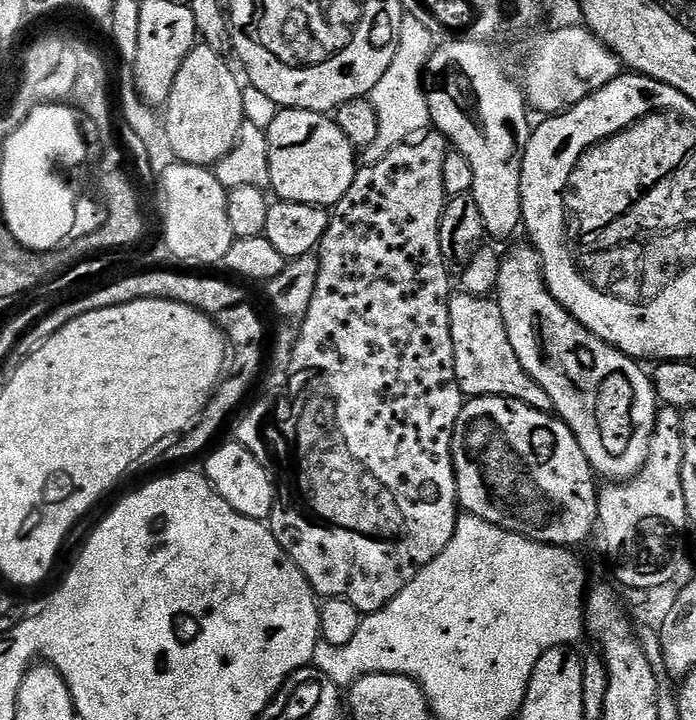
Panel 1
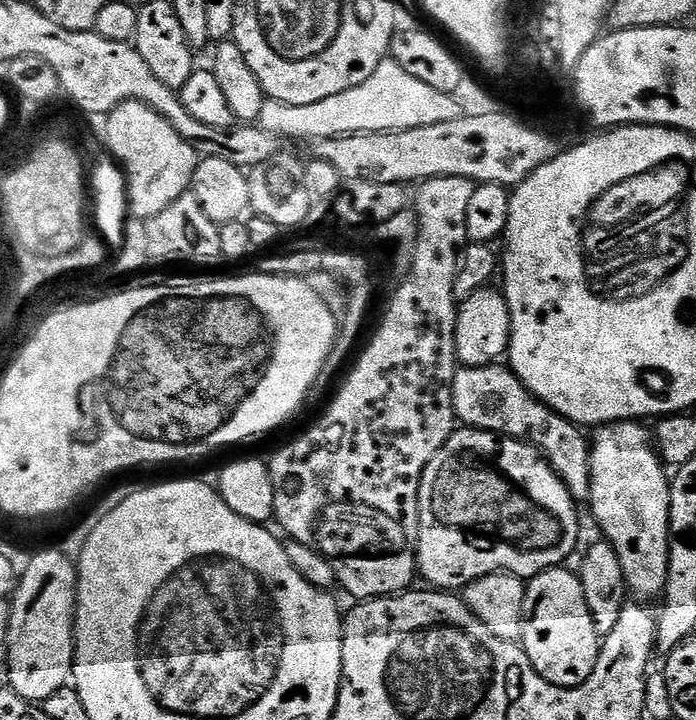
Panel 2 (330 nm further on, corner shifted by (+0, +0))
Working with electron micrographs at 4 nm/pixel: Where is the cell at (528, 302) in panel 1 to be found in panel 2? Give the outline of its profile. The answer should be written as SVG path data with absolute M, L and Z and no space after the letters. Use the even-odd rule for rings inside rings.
M623 420L617 424L605 424L595 429L596 437L593 435L590 440L590 451L588 454L588 465L590 465L590 490L588 491L588 500L592 504L592 516L600 523L600 528L604 531L603 539L612 545L613 550L618 554L618 558L622 562L622 574L624 582L628 585L633 593L637 592L637 597L648 598L644 596L659 597L663 593L666 582L668 581L668 541L670 533L668 530L668 519L670 518L670 476L666 471L665 465L660 459L659 451L654 447L654 436L651 431L644 429L643 423L634 420Z

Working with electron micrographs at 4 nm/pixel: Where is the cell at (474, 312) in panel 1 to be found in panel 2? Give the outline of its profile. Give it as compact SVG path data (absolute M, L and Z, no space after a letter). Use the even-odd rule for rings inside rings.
M503 363L487 364L477 368L461 367L454 378L452 393L454 394L454 410L457 421L461 425L470 428L481 428L484 432L495 432L497 436L509 438L526 438L527 443L538 449L541 456L547 460L550 467L558 474L558 478L568 488L568 493L573 500L584 502L588 500L590 490L590 465L588 465L588 454L590 451L590 440L583 436L581 429L569 420L559 416L554 409L547 408L537 396L532 394L525 384L519 380L511 367Z

